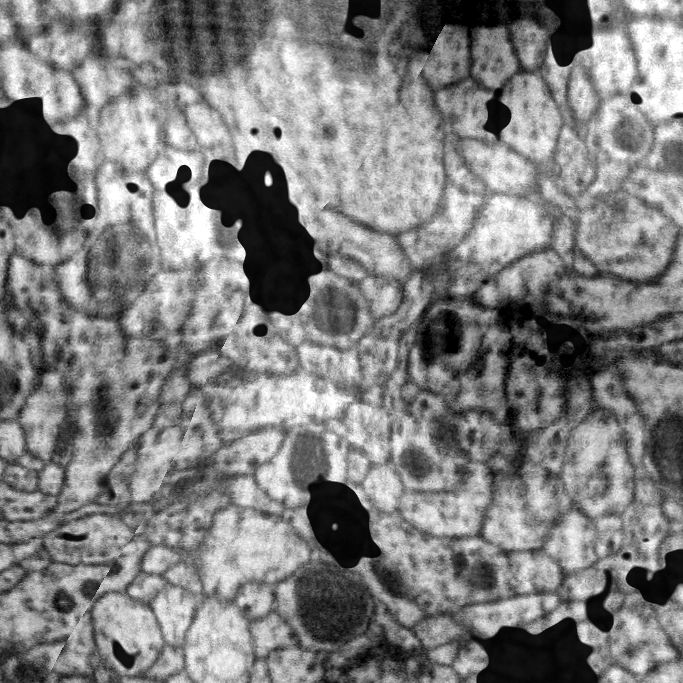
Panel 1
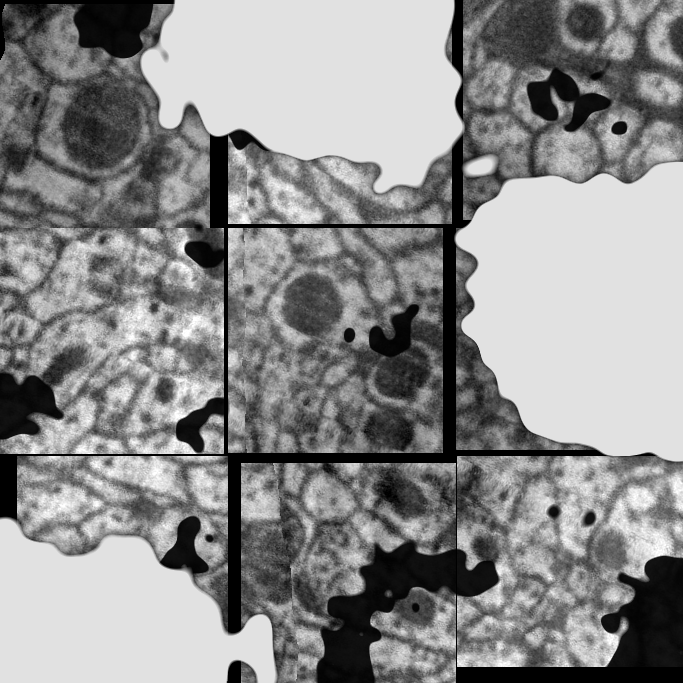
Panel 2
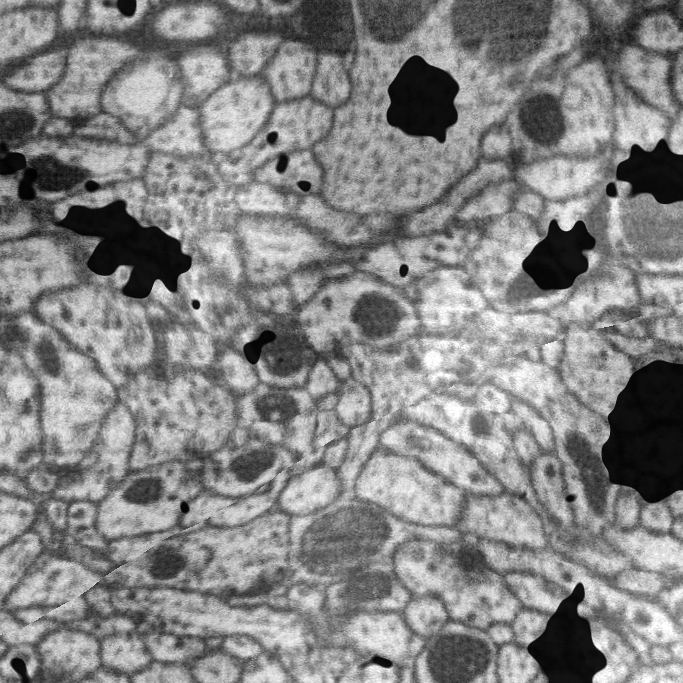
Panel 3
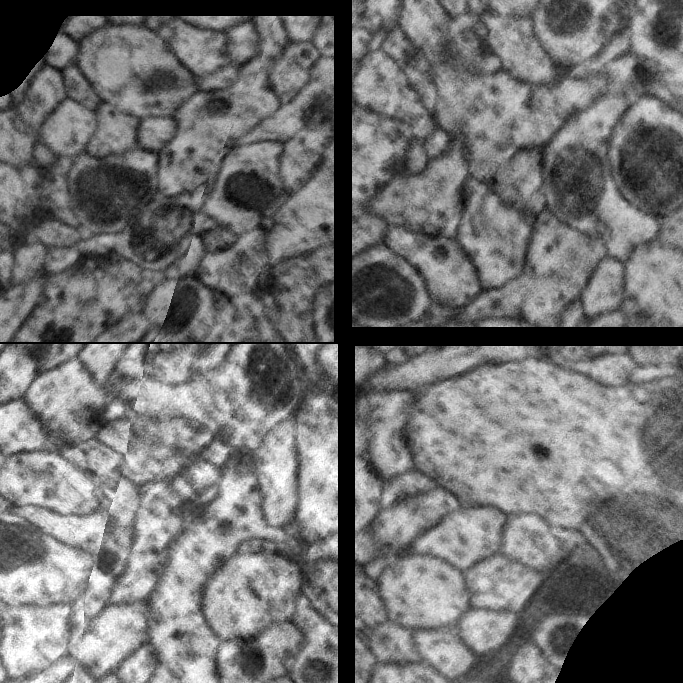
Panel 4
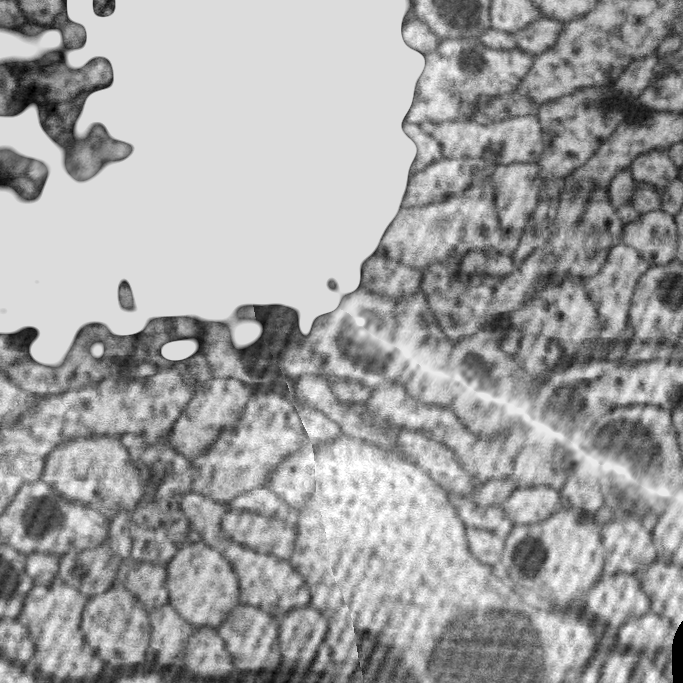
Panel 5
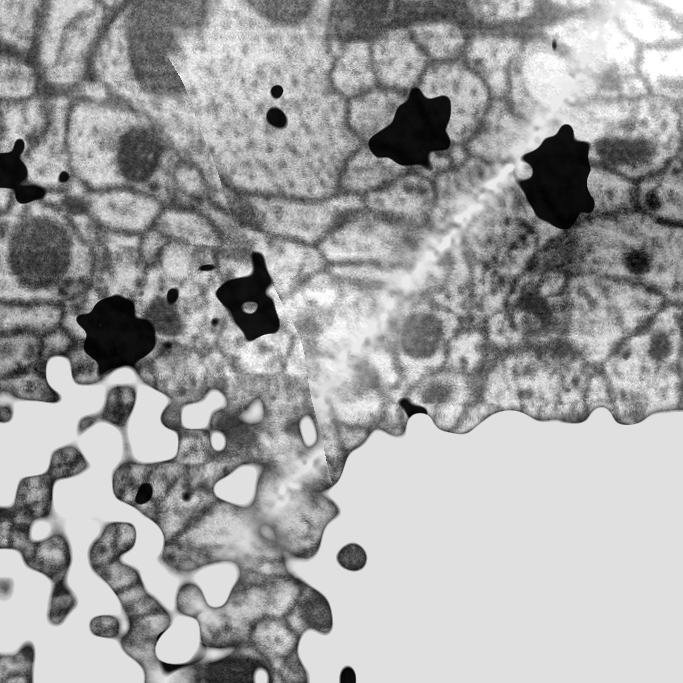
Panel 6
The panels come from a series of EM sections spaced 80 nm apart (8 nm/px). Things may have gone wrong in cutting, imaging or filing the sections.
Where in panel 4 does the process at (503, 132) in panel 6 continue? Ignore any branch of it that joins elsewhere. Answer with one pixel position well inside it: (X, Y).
(391, 643)

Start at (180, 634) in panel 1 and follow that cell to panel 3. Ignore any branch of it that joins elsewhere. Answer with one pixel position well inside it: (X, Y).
(515, 667)

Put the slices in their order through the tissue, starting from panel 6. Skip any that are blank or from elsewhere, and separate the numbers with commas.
6, 3, 2, 5, 4, 1

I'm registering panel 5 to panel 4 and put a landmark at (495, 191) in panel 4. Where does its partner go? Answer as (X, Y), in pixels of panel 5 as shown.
(506, 346)

